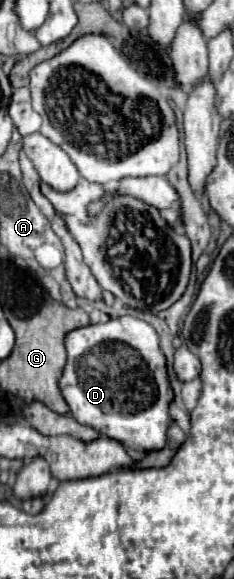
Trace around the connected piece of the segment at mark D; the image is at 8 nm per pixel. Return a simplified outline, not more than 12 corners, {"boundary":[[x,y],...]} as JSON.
{"boundary":[[136,317],[66,335],[78,423],[166,445],[174,399],[156,329]]}

